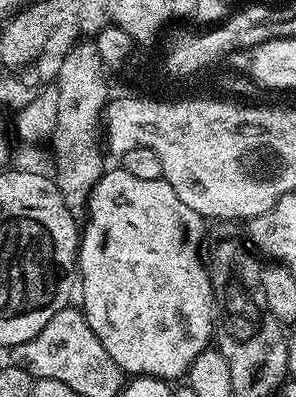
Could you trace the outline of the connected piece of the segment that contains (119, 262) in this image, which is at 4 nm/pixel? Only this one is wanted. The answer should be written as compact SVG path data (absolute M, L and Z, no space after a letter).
M114 167L114 170L103 172L102 177L96 183L96 187L92 187L90 192L90 199L86 203L84 210L84 216L87 217L86 225L84 221L84 228L80 233L80 244L78 246L78 264L76 266L77 272L80 274L80 297L82 293L82 302L80 302L80 308L85 313L88 323L92 327L92 331L96 331L96 339L100 339L100 343L104 343L104 351L108 351L108 355L112 355L112 359L122 369L123 374L137 375L140 377L160 377L163 379L175 379L174 377L185 378L190 372L192 367L192 359L196 359L196 355L200 355L205 349L211 348L212 338L214 335L214 288L210 286L210 277L206 274L206 267L203 258L200 256L200 249L190 242L190 237L186 234L186 228L190 225L192 220L192 214L187 205L180 203L179 196L176 195L176 191L172 191L172 187L167 181L157 181L156 179L136 179L136 175L128 175L128 171L124 171L120 167Z

